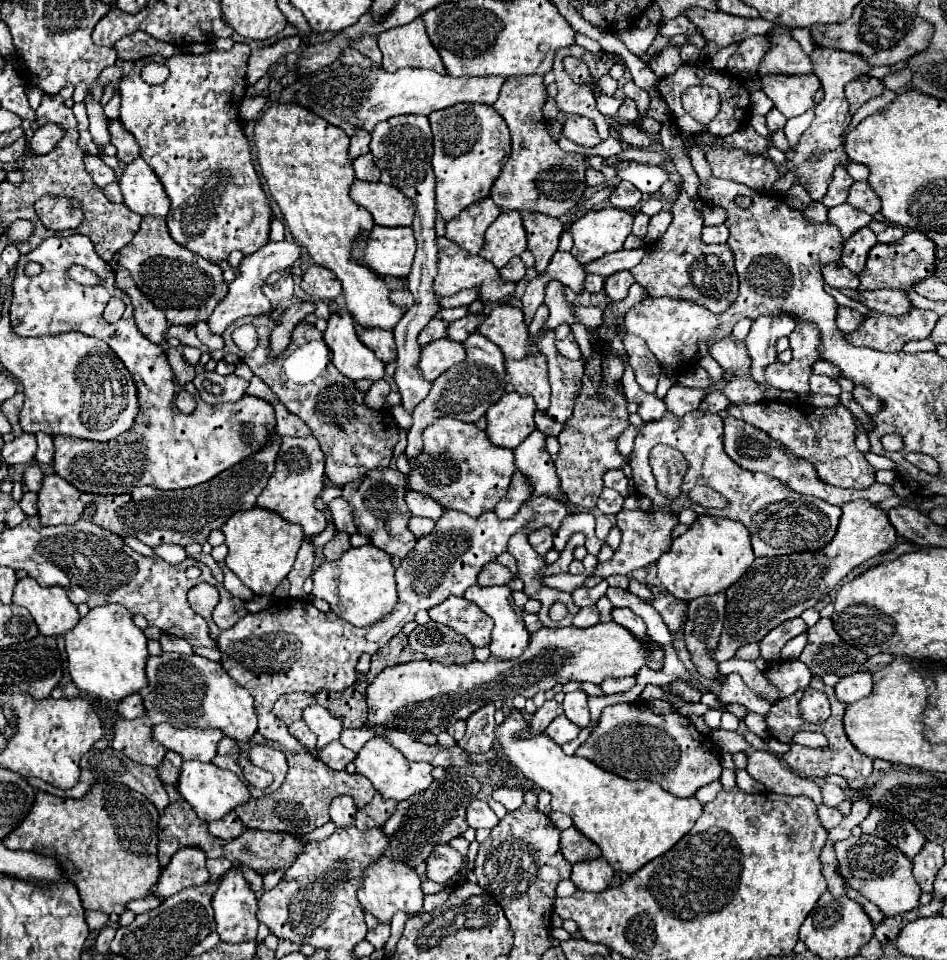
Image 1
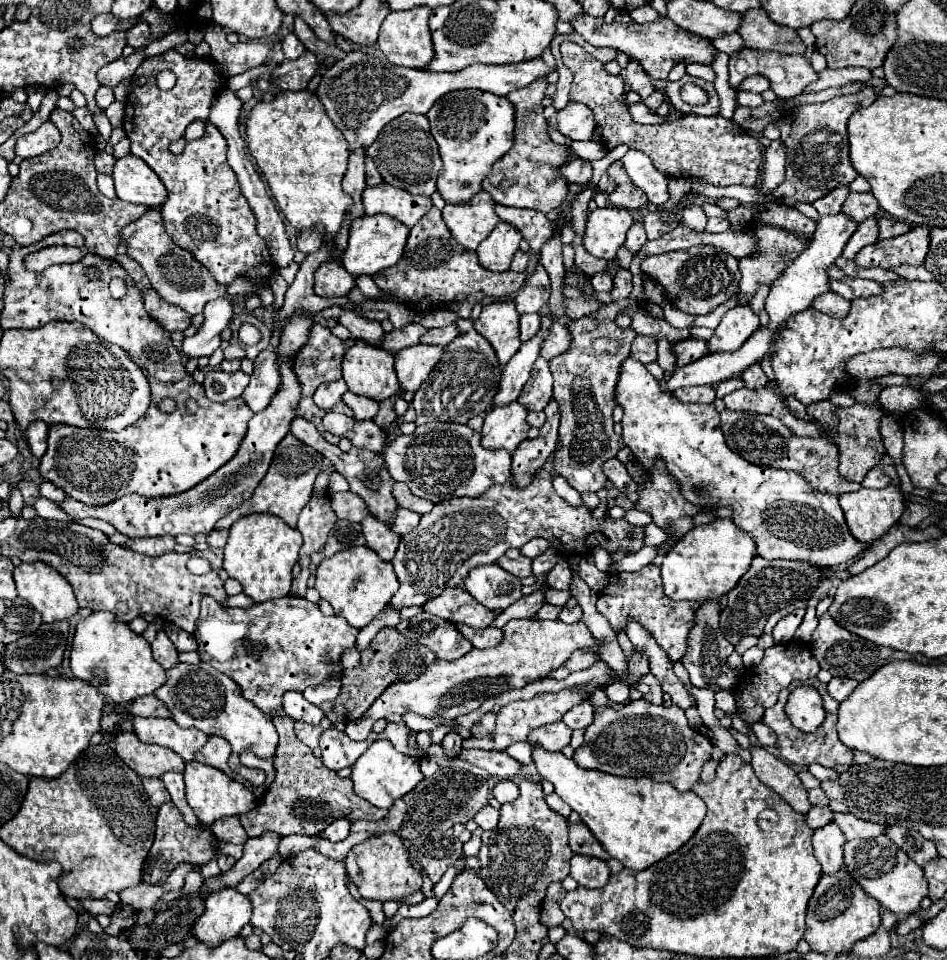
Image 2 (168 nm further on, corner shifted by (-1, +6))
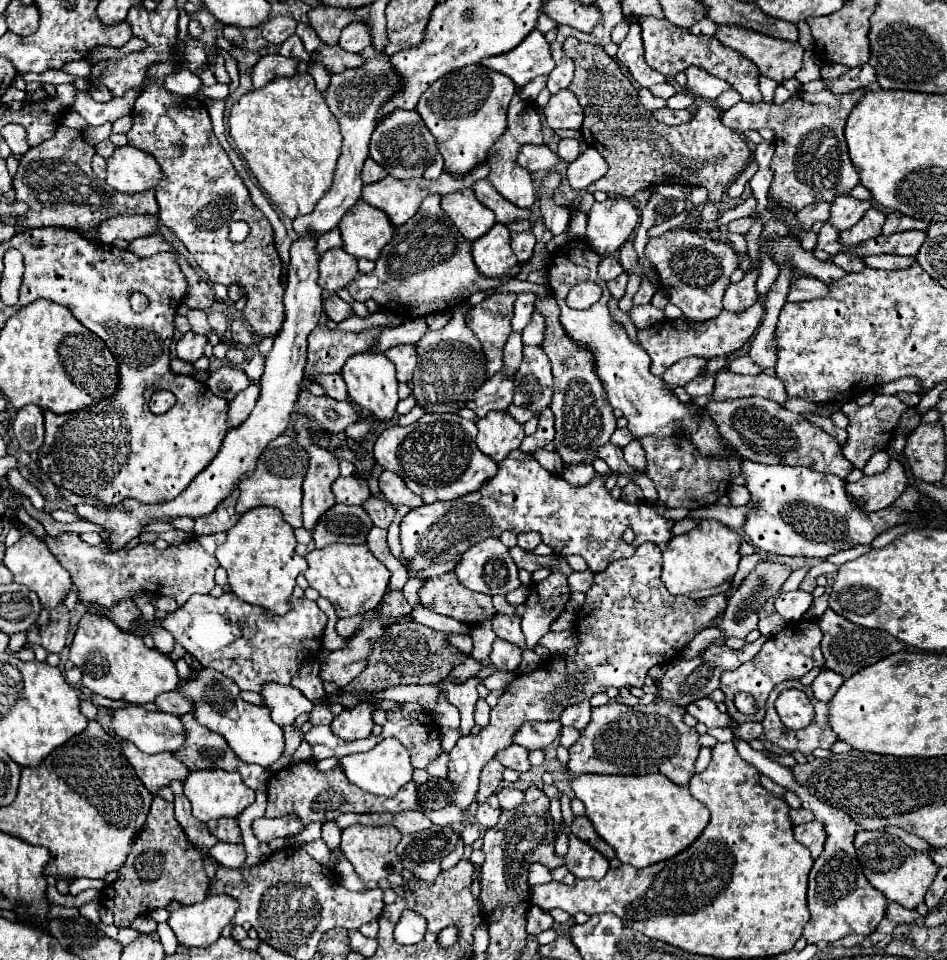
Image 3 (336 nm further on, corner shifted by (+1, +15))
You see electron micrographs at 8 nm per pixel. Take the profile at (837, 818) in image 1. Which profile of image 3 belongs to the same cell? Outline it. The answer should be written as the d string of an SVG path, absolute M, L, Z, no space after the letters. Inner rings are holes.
M791 809L791 821L795 823L795 825L801 825L801 823L809 823L809 821L813 821L815 819L815 815L809 811L809 809Z

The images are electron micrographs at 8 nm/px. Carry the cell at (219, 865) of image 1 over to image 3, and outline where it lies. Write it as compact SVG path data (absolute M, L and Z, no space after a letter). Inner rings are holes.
M217 843L209 849L209 855L225 867L239 867L245 861L245 847L243 843L237 843L237 845Z

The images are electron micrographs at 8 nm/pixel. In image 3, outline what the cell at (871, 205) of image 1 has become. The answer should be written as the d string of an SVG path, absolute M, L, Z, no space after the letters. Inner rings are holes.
M843 195L843 197L837 197L833 201L833 207L831 207L831 217L829 221L839 229L839 231L845 231L849 227L853 227L863 215L865 211L871 207L871 201L859 201L851 195Z

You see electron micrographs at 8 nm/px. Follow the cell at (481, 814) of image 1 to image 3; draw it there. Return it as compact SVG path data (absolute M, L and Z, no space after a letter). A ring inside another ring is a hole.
M479 805L479 809L477 809L477 813L475 813L475 817L477 817L477 821L485 827L485 829L489 829L489 827L495 827L497 825L497 821L499 821L499 809L493 809L493 807L489 807L489 805Z

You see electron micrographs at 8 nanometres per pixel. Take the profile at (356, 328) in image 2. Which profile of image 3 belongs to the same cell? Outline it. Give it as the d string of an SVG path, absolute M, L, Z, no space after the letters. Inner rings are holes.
M325 295L325 301L323 301L323 307L325 307L325 313L329 319L333 319L335 323L341 323L345 321L347 317L353 315L353 309L349 303L345 303L341 297L337 295Z

